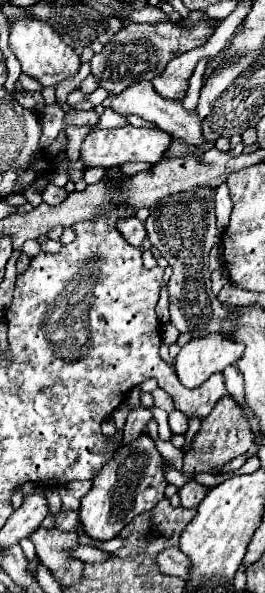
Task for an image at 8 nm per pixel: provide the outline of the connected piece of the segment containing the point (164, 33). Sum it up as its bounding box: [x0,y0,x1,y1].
[91,22,213,92]

